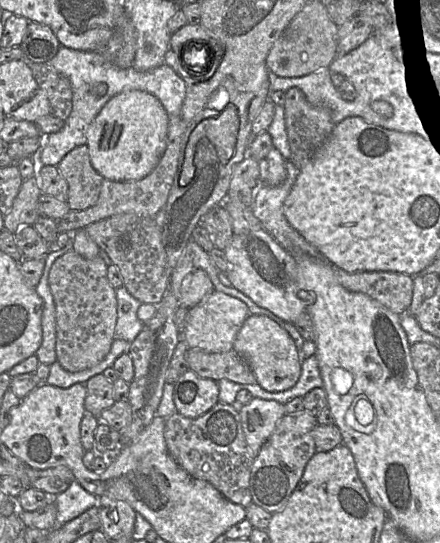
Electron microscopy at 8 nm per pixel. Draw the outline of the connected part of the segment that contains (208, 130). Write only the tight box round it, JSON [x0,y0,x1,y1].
[179,104,239,187]

